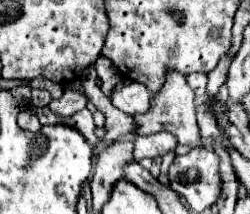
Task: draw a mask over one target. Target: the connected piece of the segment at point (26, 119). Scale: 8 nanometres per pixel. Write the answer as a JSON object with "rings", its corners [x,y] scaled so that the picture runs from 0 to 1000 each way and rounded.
{"rings":[[[80,523],[72,533],[72,589],[96,598],[96,607],[120,607],[120,617],[144,617],[168,598],[160,561],[144,533],[120,533],[120,523]]]}

